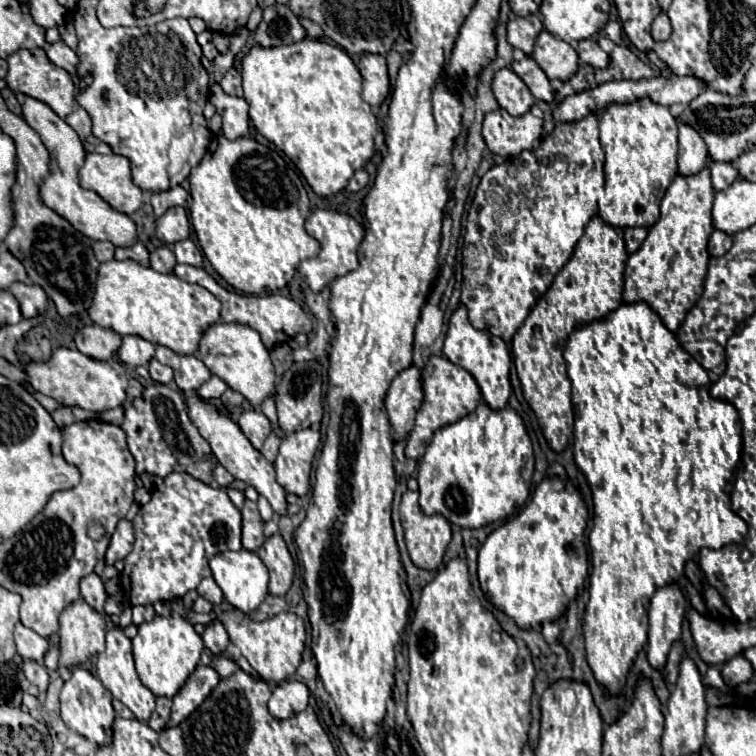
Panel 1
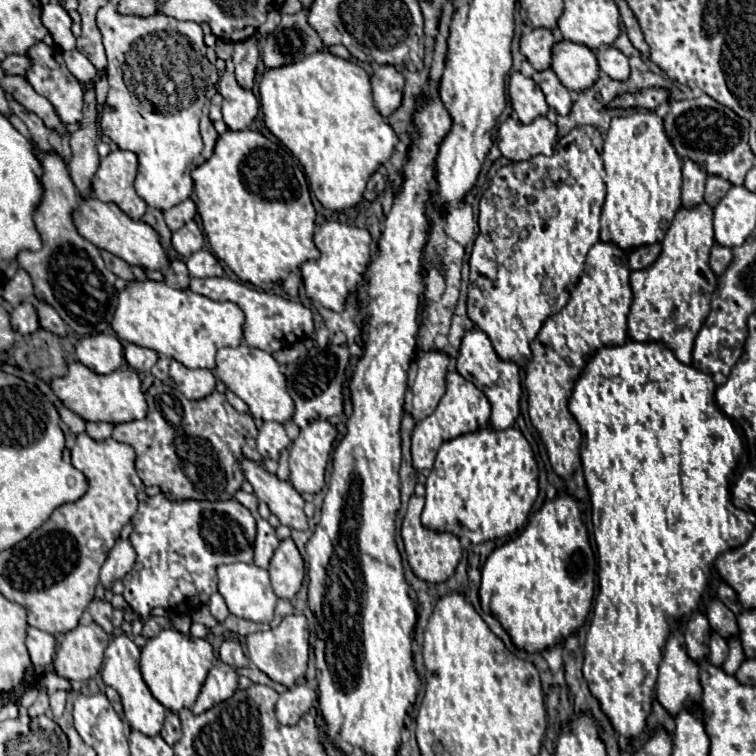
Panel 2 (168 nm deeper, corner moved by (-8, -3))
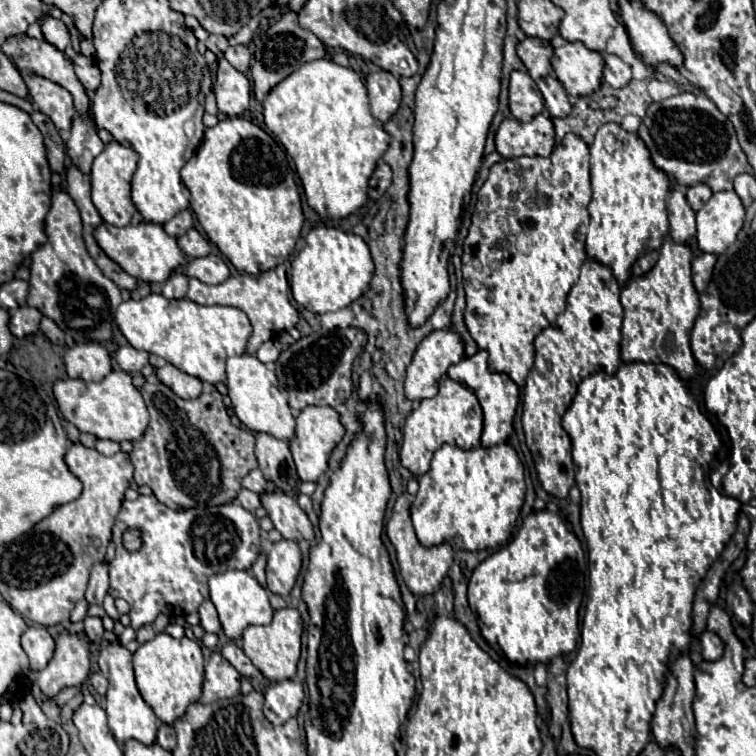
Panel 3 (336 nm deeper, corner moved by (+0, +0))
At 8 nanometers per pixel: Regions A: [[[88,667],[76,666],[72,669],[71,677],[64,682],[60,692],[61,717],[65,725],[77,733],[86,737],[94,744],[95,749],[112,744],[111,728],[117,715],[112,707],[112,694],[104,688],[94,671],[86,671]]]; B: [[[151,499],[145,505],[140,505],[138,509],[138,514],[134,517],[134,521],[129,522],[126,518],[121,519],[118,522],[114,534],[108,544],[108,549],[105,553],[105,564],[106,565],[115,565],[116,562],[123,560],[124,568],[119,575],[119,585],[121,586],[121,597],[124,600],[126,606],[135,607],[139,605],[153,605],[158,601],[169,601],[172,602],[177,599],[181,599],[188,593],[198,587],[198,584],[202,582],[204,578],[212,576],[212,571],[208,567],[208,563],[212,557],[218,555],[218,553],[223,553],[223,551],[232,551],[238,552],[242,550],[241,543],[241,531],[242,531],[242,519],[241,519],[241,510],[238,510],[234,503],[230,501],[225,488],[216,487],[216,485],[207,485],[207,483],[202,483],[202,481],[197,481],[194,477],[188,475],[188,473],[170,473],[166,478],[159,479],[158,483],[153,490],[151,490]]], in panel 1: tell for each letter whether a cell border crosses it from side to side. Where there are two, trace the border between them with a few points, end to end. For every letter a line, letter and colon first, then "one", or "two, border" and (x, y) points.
A: one
B: two, border (131, 522), (134, 540), (131, 551), (122, 559)

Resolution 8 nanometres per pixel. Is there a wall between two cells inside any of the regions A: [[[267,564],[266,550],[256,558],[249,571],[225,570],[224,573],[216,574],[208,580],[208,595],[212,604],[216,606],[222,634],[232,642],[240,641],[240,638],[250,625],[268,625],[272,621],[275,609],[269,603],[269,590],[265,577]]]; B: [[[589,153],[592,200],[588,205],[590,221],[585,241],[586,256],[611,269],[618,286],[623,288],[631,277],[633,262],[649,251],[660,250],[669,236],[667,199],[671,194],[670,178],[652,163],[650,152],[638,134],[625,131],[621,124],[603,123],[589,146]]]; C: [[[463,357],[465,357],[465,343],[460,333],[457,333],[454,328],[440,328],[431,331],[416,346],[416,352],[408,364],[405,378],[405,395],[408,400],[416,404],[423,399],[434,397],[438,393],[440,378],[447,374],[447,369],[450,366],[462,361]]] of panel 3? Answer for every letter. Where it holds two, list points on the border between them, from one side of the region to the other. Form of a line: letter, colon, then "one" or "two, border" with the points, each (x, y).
A: two, border (249, 571), (257, 581), (266, 589)
B: one
C: one

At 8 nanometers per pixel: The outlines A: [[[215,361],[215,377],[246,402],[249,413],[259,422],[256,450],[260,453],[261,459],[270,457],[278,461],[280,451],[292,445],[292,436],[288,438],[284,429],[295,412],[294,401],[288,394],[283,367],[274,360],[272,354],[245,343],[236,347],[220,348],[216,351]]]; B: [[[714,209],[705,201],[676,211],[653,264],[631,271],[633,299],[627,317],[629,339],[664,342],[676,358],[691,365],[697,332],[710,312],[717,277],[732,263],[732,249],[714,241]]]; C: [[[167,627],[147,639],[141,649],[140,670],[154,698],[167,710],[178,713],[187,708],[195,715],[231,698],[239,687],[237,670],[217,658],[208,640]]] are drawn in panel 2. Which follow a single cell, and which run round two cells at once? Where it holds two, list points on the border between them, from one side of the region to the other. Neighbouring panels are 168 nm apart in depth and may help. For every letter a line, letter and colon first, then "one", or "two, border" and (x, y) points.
A: two, border (259, 422), (261, 420), (273, 420), (285, 424)
B: two, border (714, 242), (710, 248), (708, 262), (716, 277)
C: two, border (216, 657), (202, 683), (190, 708)

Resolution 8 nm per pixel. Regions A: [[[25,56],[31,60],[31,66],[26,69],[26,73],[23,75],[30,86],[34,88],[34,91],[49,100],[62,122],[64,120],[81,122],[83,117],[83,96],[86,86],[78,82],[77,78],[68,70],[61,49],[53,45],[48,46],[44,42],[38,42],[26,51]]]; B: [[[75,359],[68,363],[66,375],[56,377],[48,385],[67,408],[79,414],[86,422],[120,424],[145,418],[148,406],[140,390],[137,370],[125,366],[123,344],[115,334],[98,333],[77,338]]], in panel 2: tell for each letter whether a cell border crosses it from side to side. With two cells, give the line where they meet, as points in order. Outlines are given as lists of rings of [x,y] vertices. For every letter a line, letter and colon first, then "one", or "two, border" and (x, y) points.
A: one
B: two, border (74, 359), (98, 373), (108, 373), (124, 367)

